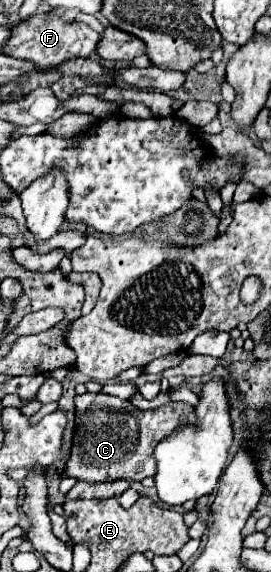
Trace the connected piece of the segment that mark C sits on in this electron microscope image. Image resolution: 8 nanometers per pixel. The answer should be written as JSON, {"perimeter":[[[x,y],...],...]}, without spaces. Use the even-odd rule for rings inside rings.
{"perimeter":[[[83,394],[75,396],[75,428],[71,456],[63,466],[63,478],[77,478],[83,482],[111,482],[111,480],[143,480],[155,474],[155,444],[171,436],[175,428],[195,420],[193,406],[185,402],[167,404],[159,410],[141,412],[131,402],[117,400],[109,394]],[[81,424],[81,436],[79,436]]]}

